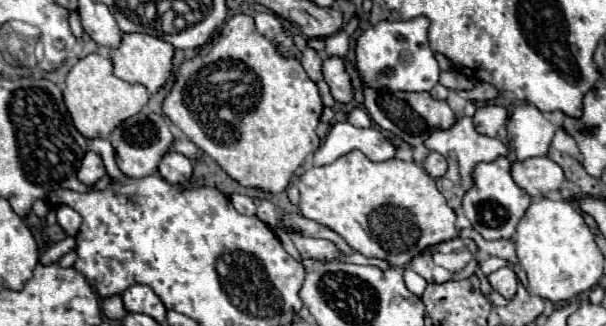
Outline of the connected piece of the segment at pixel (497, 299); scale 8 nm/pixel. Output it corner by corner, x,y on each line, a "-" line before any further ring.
480,275
480,281
482,281
482,293
490,299
492,305
500,305
500,307
504,307
504,303
508,303
500,293
496,293
496,291
492,291
492,289
486,287
486,277
484,277
484,275

